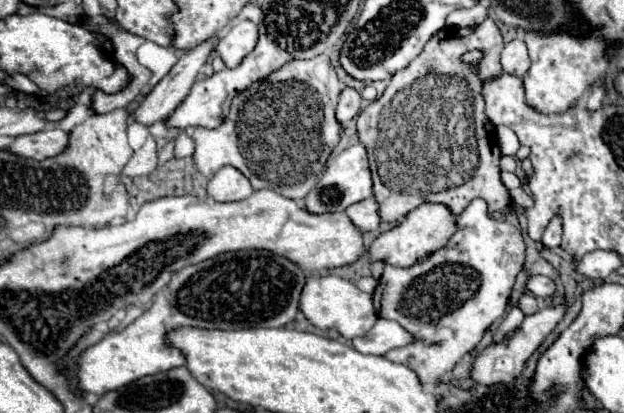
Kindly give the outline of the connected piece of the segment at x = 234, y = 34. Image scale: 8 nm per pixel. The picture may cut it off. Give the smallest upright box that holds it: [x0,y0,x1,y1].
[216,21,258,69]

